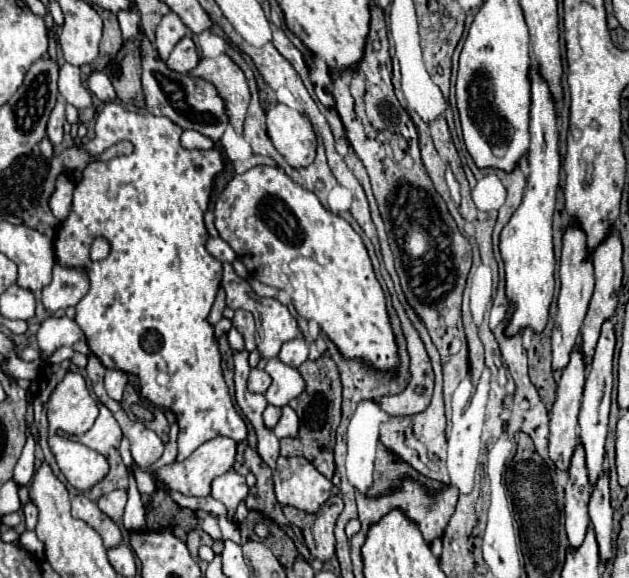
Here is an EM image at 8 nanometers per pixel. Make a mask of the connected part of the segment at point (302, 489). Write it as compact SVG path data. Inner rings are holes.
M279 458L273 480L281 506L289 504L311 514L317 512L329 496L339 492L339 488L305 458Z

